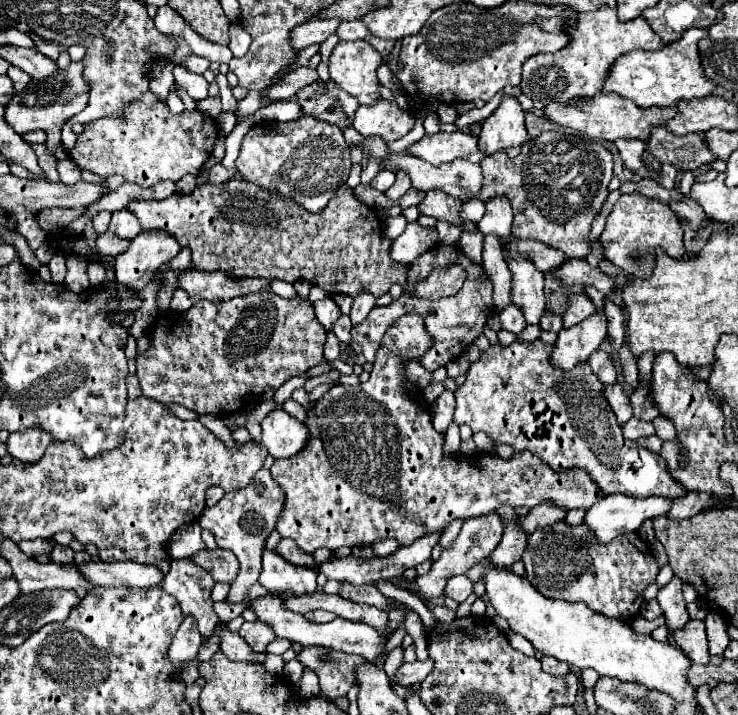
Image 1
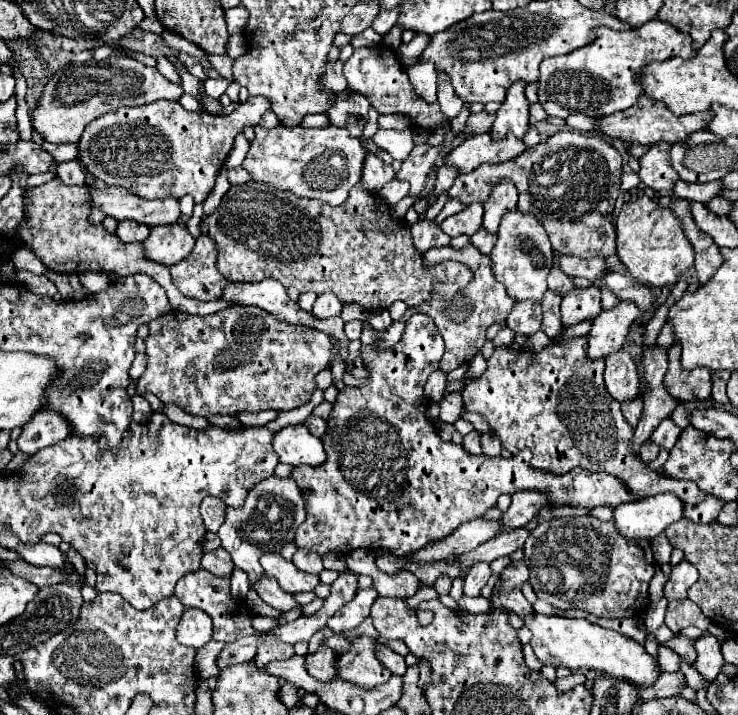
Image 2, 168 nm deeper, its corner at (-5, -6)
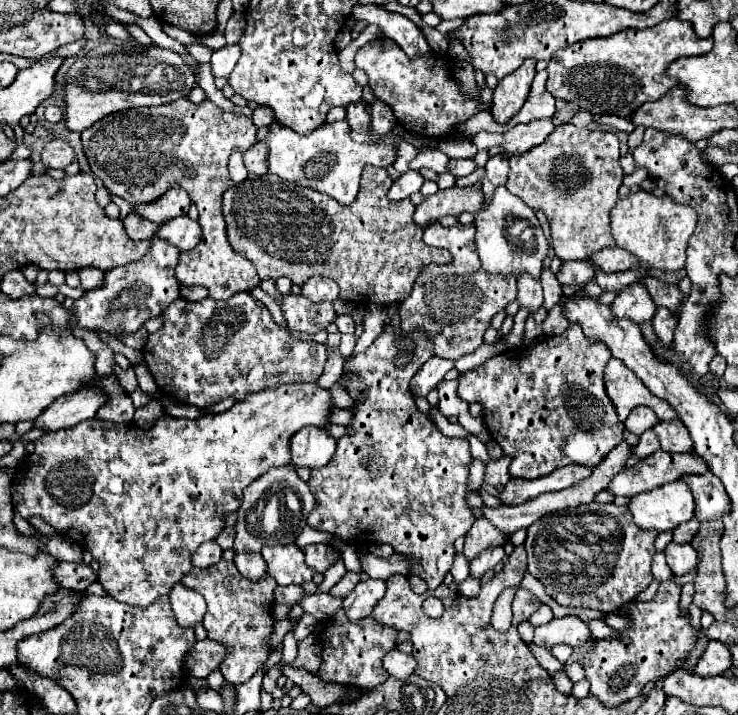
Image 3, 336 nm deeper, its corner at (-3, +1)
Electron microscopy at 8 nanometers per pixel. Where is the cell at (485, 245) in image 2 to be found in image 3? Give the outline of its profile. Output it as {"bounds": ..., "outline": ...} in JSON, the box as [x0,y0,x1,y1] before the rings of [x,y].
{"bounds":[414,186,484,226],"outline":[[[452,186],[448,190],[438,190],[434,196],[424,198],[414,212],[414,222],[420,226],[430,226],[436,224],[438,218],[452,214],[458,216],[462,212],[478,212],[480,206],[484,202],[482,190],[478,190],[476,186],[468,186],[468,188],[460,188],[460,186]]]}

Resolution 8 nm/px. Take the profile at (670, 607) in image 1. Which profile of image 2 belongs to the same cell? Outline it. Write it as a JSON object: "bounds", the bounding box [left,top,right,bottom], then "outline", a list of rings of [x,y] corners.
{"bounds":[664,561,698,601],"outline":[[[682,561],[678,567],[672,569],[670,581],[664,587],[664,597],[668,597],[668,601],[686,599],[688,589],[696,583],[696,579],[698,579],[698,571],[688,561]]]}

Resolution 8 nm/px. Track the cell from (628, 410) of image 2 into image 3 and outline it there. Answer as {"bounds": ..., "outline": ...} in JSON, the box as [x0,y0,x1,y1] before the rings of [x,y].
{"bounds":[626,406,660,436],"outline":[[[636,406],[636,408],[630,412],[630,416],[626,418],[626,428],[628,428],[632,434],[640,436],[642,432],[654,428],[656,422],[660,422],[660,418],[656,418],[656,414],[654,414],[652,408],[648,408],[648,406]]]}

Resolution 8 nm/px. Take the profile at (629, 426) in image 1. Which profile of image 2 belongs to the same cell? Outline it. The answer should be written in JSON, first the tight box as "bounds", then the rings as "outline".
{"bounds":[650,419,680,451],"outline":[[[666,419],[666,421],[662,421],[662,423],[654,429],[650,441],[656,443],[658,447],[664,447],[664,449],[670,451],[670,449],[674,447],[674,443],[678,441],[678,435],[680,435],[680,427],[674,425],[672,419]]]}

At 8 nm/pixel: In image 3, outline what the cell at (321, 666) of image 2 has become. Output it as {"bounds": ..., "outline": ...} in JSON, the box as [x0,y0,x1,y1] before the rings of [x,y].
{"bounds":[292,636,322,674],"outline":[[[314,636],[304,638],[302,642],[298,642],[298,656],[294,658],[292,666],[296,668],[304,668],[312,674],[316,674],[316,670],[322,664],[322,650],[320,650],[320,642],[316,642]]]}

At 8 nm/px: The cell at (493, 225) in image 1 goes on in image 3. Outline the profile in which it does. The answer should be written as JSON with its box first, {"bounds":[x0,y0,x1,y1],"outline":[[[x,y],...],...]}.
{"bounds":[482,154,508,204],"outline":[[[498,154],[498,156],[492,156],[486,164],[486,176],[482,180],[482,192],[484,192],[484,202],[488,204],[492,200],[492,192],[496,186],[502,186],[506,184],[508,180],[508,160]]]}

